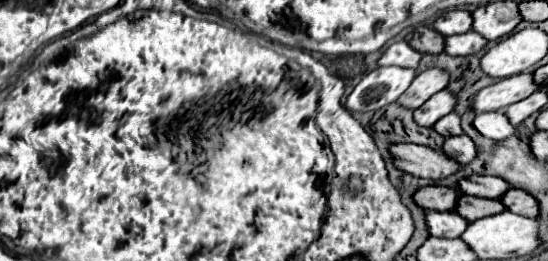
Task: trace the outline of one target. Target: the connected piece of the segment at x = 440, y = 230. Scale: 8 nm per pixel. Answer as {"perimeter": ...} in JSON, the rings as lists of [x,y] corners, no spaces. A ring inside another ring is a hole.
{"perimeter":[[[426,212],[426,228],[430,236],[458,238],[468,222],[454,212]]]}

